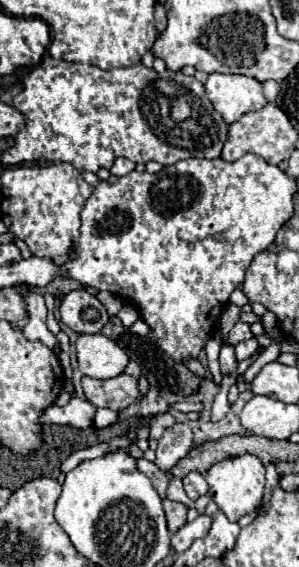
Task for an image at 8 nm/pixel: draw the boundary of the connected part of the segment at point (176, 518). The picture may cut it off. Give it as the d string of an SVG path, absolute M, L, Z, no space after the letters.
M165 499L163 509L165 509L165 515L167 515L167 529L173 535L179 527L183 527L187 523L187 519L185 519L187 517L187 507L181 505L181 503Z

